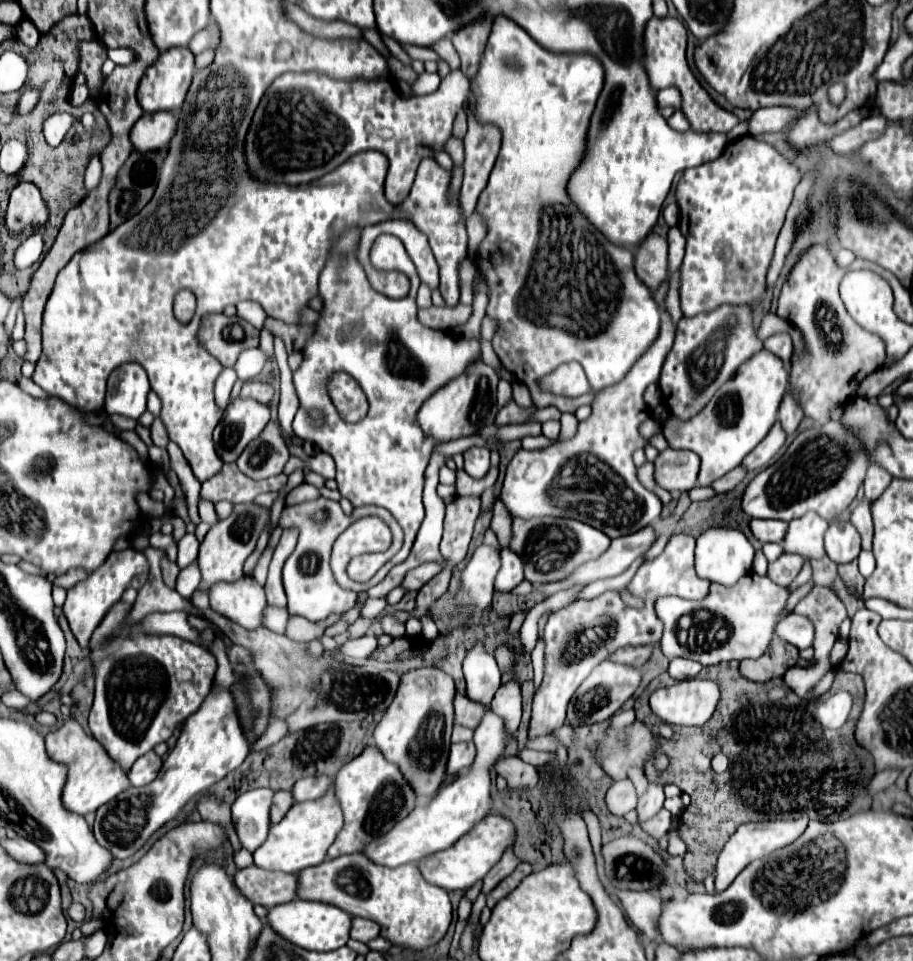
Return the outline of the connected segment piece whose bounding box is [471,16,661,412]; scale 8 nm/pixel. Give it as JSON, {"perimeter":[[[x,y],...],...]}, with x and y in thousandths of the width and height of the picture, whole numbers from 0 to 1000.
{"perimeter":[[[542,17],[540,21],[540,29],[531,48],[531,54],[527,58],[525,65],[525,73],[522,77],[516,81],[516,96],[520,100],[520,123],[527,129],[540,129],[549,135],[549,156],[547,156],[547,164],[542,169],[542,175],[536,183],[536,189],[531,194],[531,198],[525,202],[520,221],[529,227],[531,235],[533,235],[533,246],[529,248],[529,252],[525,254],[525,262],[522,262],[522,277],[529,283],[531,291],[533,291],[533,308],[536,308],[536,316],[533,316],[533,329],[540,331],[544,335],[544,345],[540,350],[540,364],[547,370],[549,379],[568,395],[573,398],[579,408],[582,408],[582,416],[588,425],[597,425],[597,422],[608,422],[614,429],[630,429],[634,422],[639,420],[647,420],[650,418],[650,410],[639,410],[634,414],[617,414],[617,412],[606,412],[606,410],[597,410],[588,404],[588,395],[595,393],[597,389],[606,387],[612,379],[617,377],[634,377],[643,389],[643,395],[647,400],[647,406],[660,406],[674,398],[678,398],[682,393],[682,389],[687,389],[687,385],[691,385],[691,381],[696,379],[696,375],[715,358],[715,354],[722,348],[722,339],[724,339],[724,325],[720,314],[715,312],[713,304],[709,302],[709,298],[704,293],[700,293],[700,289],[696,287],[693,281],[693,262],[691,258],[682,258],[682,256],[674,256],[671,252],[667,252],[639,223],[636,219],[628,212],[628,208],[621,202],[621,189],[625,185],[625,179],[630,175],[634,175],[634,171],[639,169],[639,158],[643,154],[643,135],[645,135],[645,123],[650,119],[654,100],[660,92],[660,69],[658,65],[654,65],[652,58],[647,56],[606,56],[597,50],[593,50],[566,23],[562,23],[555,17]]]}

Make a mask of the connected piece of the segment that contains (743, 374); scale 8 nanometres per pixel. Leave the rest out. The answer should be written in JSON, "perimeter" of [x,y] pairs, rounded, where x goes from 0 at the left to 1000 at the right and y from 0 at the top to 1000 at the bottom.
{"perimeter":[[[831,364],[829,368],[825,368],[818,377],[814,377],[809,381],[805,391],[788,404],[788,408],[774,418],[774,422],[761,435],[755,435],[748,439],[746,435],[733,431],[726,437],[726,454],[735,466],[759,468],[766,472],[768,487],[766,487],[766,495],[763,495],[763,506],[779,506],[785,497],[790,497],[792,493],[796,493],[798,489],[809,485],[814,481],[814,477],[840,454],[840,450],[844,447],[844,443],[851,437],[851,427],[860,412],[862,398],[864,398],[864,389],[862,389],[858,377],[840,364]]]}

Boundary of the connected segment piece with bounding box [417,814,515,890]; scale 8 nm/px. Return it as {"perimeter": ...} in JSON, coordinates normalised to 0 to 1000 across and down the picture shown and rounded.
{"perimeter":[[[533,847],[525,857],[520,857],[520,864],[512,866],[507,872],[503,872],[492,884],[476,887],[468,893],[463,893],[457,901],[463,914],[468,914],[470,920],[487,924],[487,926],[512,926],[522,916],[531,914],[531,909],[547,897],[551,891],[551,884],[564,876],[564,860],[544,847]]]}

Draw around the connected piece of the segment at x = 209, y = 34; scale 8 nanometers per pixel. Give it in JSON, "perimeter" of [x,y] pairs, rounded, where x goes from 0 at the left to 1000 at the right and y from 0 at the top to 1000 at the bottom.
{"perimeter":[[[238,27],[235,29],[225,29],[225,31],[220,31],[218,35],[211,37],[211,42],[207,44],[207,52],[211,56],[218,56],[225,50],[238,50],[238,46],[240,46],[240,29]]]}

